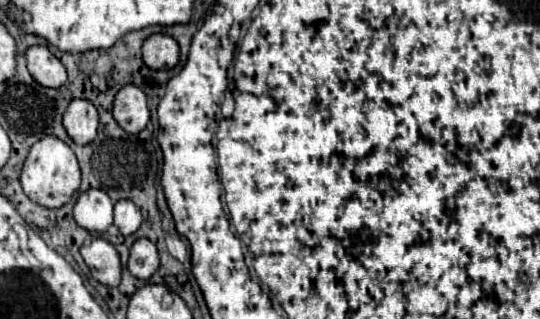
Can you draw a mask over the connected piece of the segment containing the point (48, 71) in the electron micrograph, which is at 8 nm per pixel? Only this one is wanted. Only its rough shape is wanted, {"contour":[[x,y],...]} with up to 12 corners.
{"contour":[[47,46],[27,50],[27,68],[41,86],[59,88],[67,70]]}

